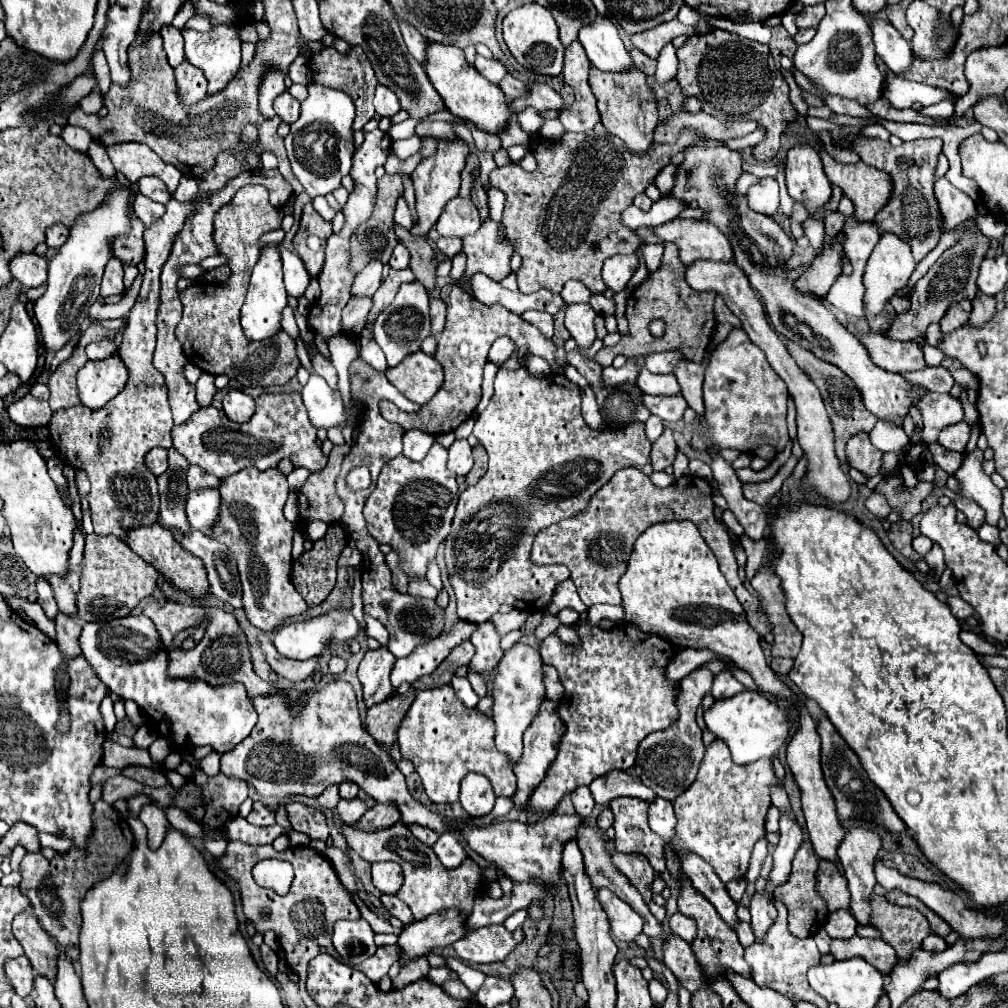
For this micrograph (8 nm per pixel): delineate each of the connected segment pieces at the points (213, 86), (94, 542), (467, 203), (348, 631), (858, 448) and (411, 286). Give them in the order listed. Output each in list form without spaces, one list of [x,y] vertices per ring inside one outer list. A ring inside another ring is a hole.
[[[222,24],[222,26],[214,26],[208,32],[182,30],[182,36],[186,42],[186,60],[204,72],[204,76],[208,80],[208,94],[214,96],[214,94],[222,92],[240,68],[240,44],[242,42],[240,42],[236,30]]]
[[[92,534],[86,542],[82,560],[82,590],[78,596],[78,618],[82,622],[104,622],[128,616],[140,600],[150,596],[158,584],[158,572],[140,556],[136,556],[126,544],[120,544],[116,536]]]
[[[456,196],[444,206],[436,222],[436,230],[440,232],[440,236],[464,238],[464,236],[474,234],[480,228],[480,224],[482,222],[480,222],[474,202],[470,198]]]
[[[332,610],[326,616],[314,618],[314,620],[304,620],[304,622],[294,622],[294,624],[284,624],[276,634],[274,634],[274,646],[276,650],[284,656],[284,658],[294,658],[294,660],[308,660],[318,656],[326,642],[330,640],[338,640],[340,644],[356,638],[360,632],[360,624],[358,620],[352,616],[350,610]]]
[[[860,432],[860,436],[852,436],[852,440],[848,440],[846,456],[848,456],[850,466],[860,470],[868,478],[878,474],[880,464],[882,464],[882,452],[876,446],[872,446],[868,434],[864,434],[864,432]]]
[[[418,280],[402,284],[400,290],[398,290],[398,294],[396,294],[396,298],[378,316],[376,326],[374,326],[376,342],[384,350],[388,366],[398,364],[404,356],[420,350],[422,340],[426,336],[430,336],[430,324],[428,324],[428,320],[430,320],[430,316],[428,316],[428,292],[426,292],[426,288]]]

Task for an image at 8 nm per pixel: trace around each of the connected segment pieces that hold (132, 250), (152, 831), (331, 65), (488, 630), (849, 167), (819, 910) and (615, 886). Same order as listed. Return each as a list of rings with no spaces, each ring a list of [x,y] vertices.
[[[132,220],[132,232],[114,244],[114,258],[122,264],[140,264],[144,260],[144,228],[142,220]]]
[[[146,804],[146,806],[142,806],[142,812],[140,812],[138,818],[148,828],[148,848],[158,850],[164,836],[166,836],[166,832],[172,828],[172,824],[168,822],[164,810],[156,808],[154,804]]]
[[[352,46],[352,50],[348,54],[340,54],[338,50],[334,48],[324,48],[320,54],[312,56],[310,60],[310,70],[312,70],[312,78],[314,80],[320,80],[320,84],[328,86],[328,88],[336,88],[336,90],[342,90],[346,92],[354,106],[356,106],[356,122],[354,122],[354,130],[362,130],[364,124],[374,118],[374,106],[372,106],[372,98],[374,98],[374,88],[376,88],[376,76],[374,76],[374,70],[372,70],[372,64],[370,60],[366,58],[364,50],[362,48],[356,48]]]
[[[480,622],[476,624],[470,642],[476,646],[476,656],[472,658],[468,668],[480,672],[486,678],[488,674],[492,674],[492,668],[496,668],[496,660],[500,660],[500,634],[496,632],[492,622]]]
[[[826,150],[820,152],[820,158],[824,162],[824,172],[828,176],[830,182],[838,184],[842,188],[842,192],[852,200],[854,204],[854,216],[858,222],[872,222],[874,216],[888,204],[892,190],[894,190],[894,182],[892,176],[888,176],[884,170],[876,170],[874,166],[868,166],[864,162],[858,164],[838,164],[834,162]]]
[[[804,842],[792,860],[792,872],[790,872],[788,882],[776,890],[776,898],[780,898],[788,908],[788,930],[796,938],[812,936],[816,930],[820,930],[826,924],[826,918],[828,918],[828,908],[826,908],[824,900],[820,900],[820,896],[816,896],[816,890],[814,890],[816,862],[818,862],[818,858],[812,850],[812,844]]]
[[[582,824],[576,840],[578,840],[580,852],[584,856],[584,868],[586,868],[586,874],[590,876],[592,886],[612,890],[618,898],[622,898],[638,914],[644,916],[644,934],[646,936],[662,938],[660,922],[650,914],[640,892],[636,892],[636,888],[632,888],[632,884],[628,884],[626,876],[618,868],[614,868],[614,864],[610,862],[610,854],[606,852],[606,844],[596,834],[596,830]]]

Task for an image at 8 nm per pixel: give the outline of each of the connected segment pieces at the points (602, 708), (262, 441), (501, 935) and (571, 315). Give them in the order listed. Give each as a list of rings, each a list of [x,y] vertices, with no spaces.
[[[578,620],[572,628],[580,638],[578,646],[564,644],[556,632],[540,644],[544,664],[558,670],[566,688],[558,704],[558,714],[564,720],[566,732],[546,778],[530,796],[530,826],[554,814],[560,800],[578,786],[588,786],[610,770],[630,770],[640,740],[656,730],[666,730],[678,720],[676,692],[680,690],[680,682],[666,678],[666,666],[674,658],[676,648],[668,640],[652,632],[642,632],[628,622],[602,630],[586,620]]]
[[[298,392],[260,394],[255,403],[256,412],[246,424],[234,424],[226,418],[224,410],[218,410],[214,406],[200,408],[196,414],[190,416],[188,422],[172,428],[172,446],[190,464],[196,464],[218,478],[232,476],[250,466],[258,470],[268,470],[274,468],[282,458],[290,458],[296,468],[300,466],[310,472],[320,472],[326,468],[328,456],[322,454],[316,428],[308,420],[302,396]]]
[[[492,924],[478,930],[472,930],[462,940],[454,942],[456,956],[468,964],[488,964],[502,962],[512,948],[516,948],[524,940],[522,928],[514,932],[506,930],[504,924]]]
[[[570,304],[566,308],[566,328],[580,348],[590,348],[596,340],[594,318],[596,312],[590,304]]]

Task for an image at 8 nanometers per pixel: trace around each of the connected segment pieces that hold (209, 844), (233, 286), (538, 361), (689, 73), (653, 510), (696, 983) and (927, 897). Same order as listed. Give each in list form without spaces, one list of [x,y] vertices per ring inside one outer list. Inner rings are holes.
[[[204,838],[204,848],[212,854],[212,856],[222,856],[224,854],[224,846],[228,844],[228,840],[224,838],[218,838],[218,840],[210,840],[210,838]]]
[[[242,188],[228,206],[220,208],[214,220],[216,244],[220,248],[220,254],[228,256],[230,260],[227,262],[231,270],[230,286],[220,288],[216,284],[208,284],[188,286],[180,290],[182,306],[192,306],[184,308],[182,320],[176,326],[176,338],[181,342],[188,361],[194,362],[200,370],[208,374],[232,376],[232,380],[238,380],[244,388],[286,384],[290,378],[296,376],[298,368],[302,366],[296,354],[296,340],[290,338],[284,330],[268,340],[252,342],[244,336],[240,326],[240,308],[246,298],[252,268],[260,258],[258,238],[264,232],[280,228],[282,216],[284,212],[276,210],[268,202],[266,188]]]
[[[530,354],[530,360],[528,360],[528,370],[534,372],[534,376],[548,376],[550,374],[548,362],[544,358],[532,356],[532,354]]]
[[[714,30],[710,34],[690,36],[682,48],[678,48],[678,84],[682,96],[694,96],[700,102],[700,110],[718,118],[720,122],[732,124],[736,120],[756,120],[766,130],[760,144],[752,146],[756,160],[774,160],[780,148],[780,134],[790,122],[796,120],[798,112],[788,98],[788,82],[784,80],[774,56],[766,44],[740,38],[728,30]]]
[[[624,468],[618,470],[590,500],[588,508],[572,518],[560,520],[544,530],[540,530],[534,538],[530,560],[534,564],[564,564],[570,570],[570,578],[578,588],[582,602],[590,608],[594,604],[620,604],[620,590],[618,580],[624,576],[630,552],[634,548],[636,538],[652,524],[664,520],[690,520],[700,530],[702,538],[714,550],[720,570],[724,572],[728,584],[734,588],[738,600],[742,602],[748,622],[758,634],[768,634],[772,630],[768,618],[764,616],[762,606],[756,596],[752,596],[742,580],[738,578],[738,564],[734,554],[730,552],[728,532],[714,516],[714,502],[712,502],[712,486],[704,478],[678,478],[668,488],[656,488],[650,478],[636,470]]]
[[[674,934],[670,936],[670,940],[664,942],[664,964],[672,970],[680,986],[684,986],[688,992],[696,992],[696,988],[704,984],[704,972],[700,972],[690,944]]]
[[[876,862],[874,866],[874,874],[876,874],[876,880],[880,886],[884,886],[886,890],[902,890],[902,892],[908,892],[916,898],[920,898],[932,912],[936,912],[944,922],[948,922],[948,926],[960,934],[960,940],[966,942],[966,940],[976,940],[976,938],[998,938],[1002,928],[1004,928],[1004,920],[1002,918],[992,918],[992,916],[984,916],[984,914],[978,914],[976,910],[970,910],[964,902],[962,896],[954,894],[952,896],[952,890],[944,890],[940,888],[938,884],[928,884],[928,882],[922,882],[922,880],[916,880],[916,878],[908,878],[908,876],[902,876],[898,870],[894,868],[888,868],[884,866],[882,862]]]

